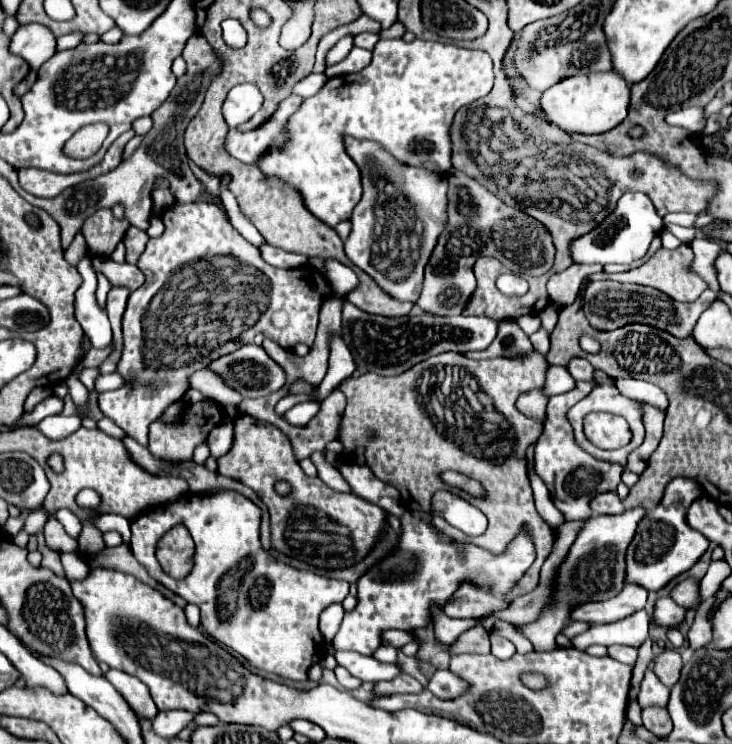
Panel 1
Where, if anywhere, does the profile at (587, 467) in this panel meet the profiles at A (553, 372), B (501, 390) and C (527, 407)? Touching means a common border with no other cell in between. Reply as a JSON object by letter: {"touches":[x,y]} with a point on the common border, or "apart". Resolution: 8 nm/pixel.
{"A":{"touches":[564,391]},"B":{"touches":[540,433]},"C":{"touches":[546,409]}}

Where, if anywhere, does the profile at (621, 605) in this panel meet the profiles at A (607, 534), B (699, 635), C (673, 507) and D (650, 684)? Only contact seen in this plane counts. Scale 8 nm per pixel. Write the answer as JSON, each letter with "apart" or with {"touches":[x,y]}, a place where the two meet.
{"A":{"touches":[594,601]},"B":"apart","C":{"touches":[638,584]},"D":"apart"}

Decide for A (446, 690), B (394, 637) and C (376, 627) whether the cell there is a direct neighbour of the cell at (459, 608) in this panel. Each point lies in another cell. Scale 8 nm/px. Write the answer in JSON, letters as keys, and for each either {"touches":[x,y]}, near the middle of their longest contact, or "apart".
{"A":"apart","B":"apart","C":{"touches":[473,585]}}

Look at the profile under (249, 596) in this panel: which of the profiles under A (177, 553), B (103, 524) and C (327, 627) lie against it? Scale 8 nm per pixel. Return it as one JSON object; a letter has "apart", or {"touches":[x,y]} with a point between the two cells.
{"A":{"touches":[193,554]},"B":{"touches":[131,531]},"C":{"touches":[318,621]}}

